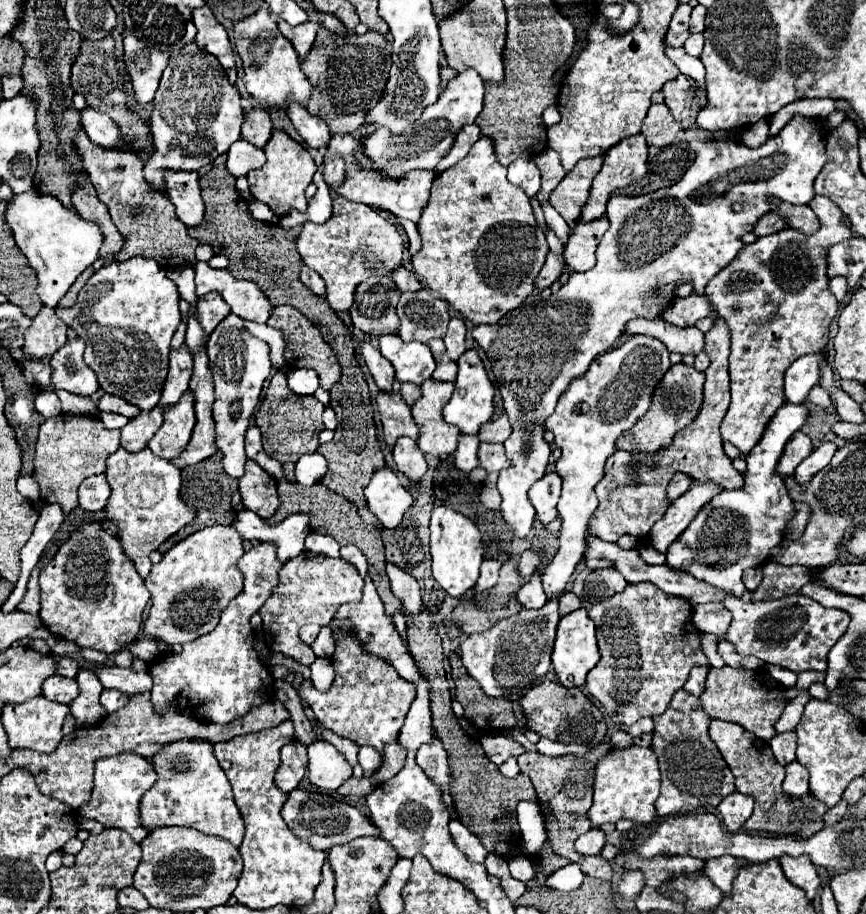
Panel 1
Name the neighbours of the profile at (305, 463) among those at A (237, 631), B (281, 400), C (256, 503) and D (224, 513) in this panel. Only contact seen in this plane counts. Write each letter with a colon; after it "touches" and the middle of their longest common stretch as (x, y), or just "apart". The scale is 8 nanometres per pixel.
A: apart
B: touches (305, 454)
C: apart
D: apart

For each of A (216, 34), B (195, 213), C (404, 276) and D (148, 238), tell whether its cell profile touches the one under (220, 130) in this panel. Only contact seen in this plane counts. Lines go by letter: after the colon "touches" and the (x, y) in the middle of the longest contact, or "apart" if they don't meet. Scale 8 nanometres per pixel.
A: touches (211, 54)
B: touches (175, 171)
C: apart
D: touches (149, 183)

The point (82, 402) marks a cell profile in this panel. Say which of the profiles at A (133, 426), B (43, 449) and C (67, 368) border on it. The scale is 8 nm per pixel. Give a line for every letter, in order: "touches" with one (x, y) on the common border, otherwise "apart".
A: apart
B: touches (79, 415)
C: touches (72, 393)

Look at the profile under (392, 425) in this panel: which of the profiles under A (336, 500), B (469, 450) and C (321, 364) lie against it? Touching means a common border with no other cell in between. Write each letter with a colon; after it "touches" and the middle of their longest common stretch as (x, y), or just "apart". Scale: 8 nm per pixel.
A: apart
B: apart
C: apart

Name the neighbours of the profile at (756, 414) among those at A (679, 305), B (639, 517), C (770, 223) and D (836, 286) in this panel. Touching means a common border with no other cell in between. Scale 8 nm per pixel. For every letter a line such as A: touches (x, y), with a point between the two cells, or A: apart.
A: touches (710, 301)
B: touches (727, 370)
C: touches (773, 233)
D: touches (832, 292)

